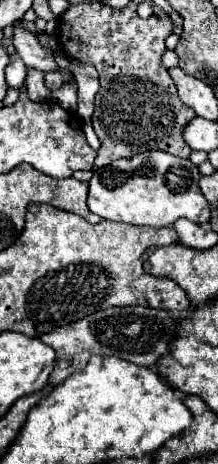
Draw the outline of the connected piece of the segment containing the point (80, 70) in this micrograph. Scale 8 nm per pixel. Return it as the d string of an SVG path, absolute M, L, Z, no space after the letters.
M56 53L55 61L57 65L62 69L62 67L69 68L75 76L78 88L78 107L77 114L82 114L82 120L85 120L83 124L83 132L85 132L85 138L89 145L98 150L100 148L100 141L93 128L91 128L91 118L94 111L94 101L95 95L99 91L99 74L93 66L87 66L87 64L79 64L75 60L68 60L64 54Z

